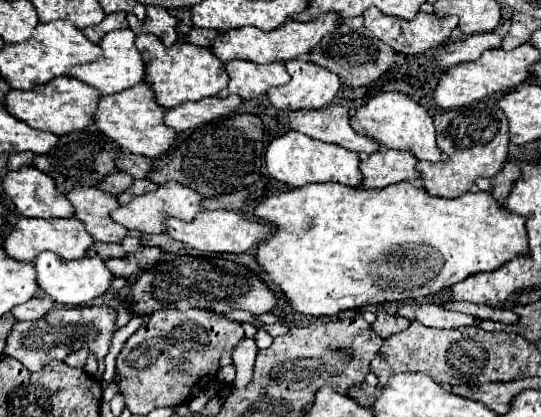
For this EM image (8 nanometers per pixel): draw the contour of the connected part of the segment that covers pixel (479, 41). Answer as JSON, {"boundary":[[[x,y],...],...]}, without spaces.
{"boundary":[[[505,20],[493,32],[473,34],[473,36],[467,36],[463,40],[457,40],[445,48],[439,48],[439,50],[435,50],[435,62],[441,68],[449,68],[449,66],[455,66],[461,62],[477,60],[483,50],[501,46],[505,32],[509,32],[509,26],[511,26],[511,20]]]}

